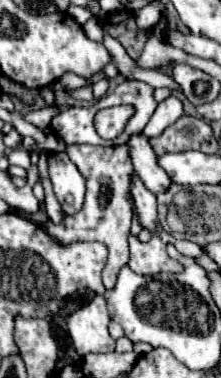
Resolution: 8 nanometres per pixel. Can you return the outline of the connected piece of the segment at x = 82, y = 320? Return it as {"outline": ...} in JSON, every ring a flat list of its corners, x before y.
{"outline":[[103,295,77,309,67,317,67,333,79,355,115,351,115,339,107,331,109,313]]}

